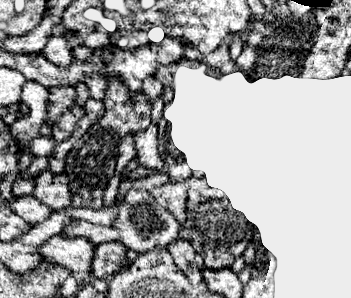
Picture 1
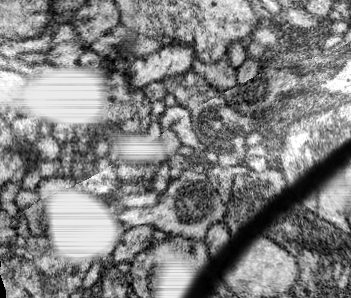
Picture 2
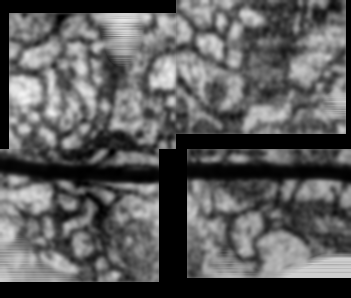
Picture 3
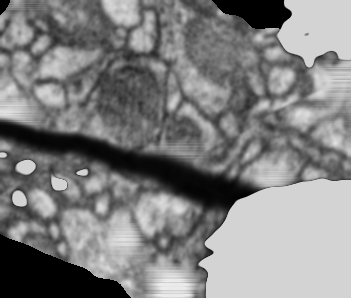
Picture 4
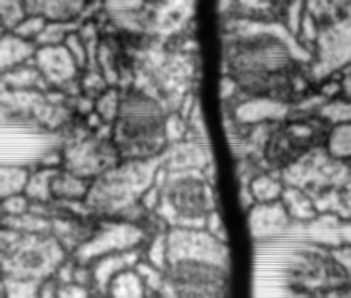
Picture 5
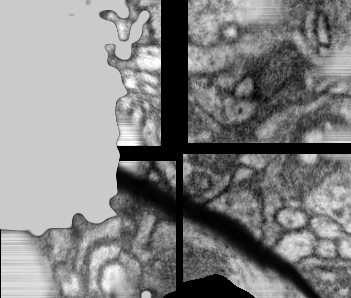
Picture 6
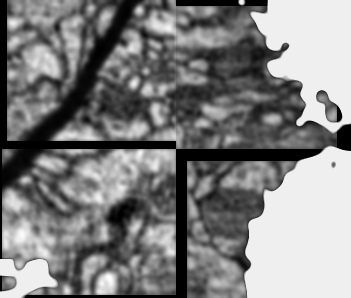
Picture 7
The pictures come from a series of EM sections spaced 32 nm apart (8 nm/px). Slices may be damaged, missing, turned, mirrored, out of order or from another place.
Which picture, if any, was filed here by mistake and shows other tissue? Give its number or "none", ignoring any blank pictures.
none

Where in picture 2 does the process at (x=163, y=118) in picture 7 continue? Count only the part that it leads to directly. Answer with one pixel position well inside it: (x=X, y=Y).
(x=170, y=142)

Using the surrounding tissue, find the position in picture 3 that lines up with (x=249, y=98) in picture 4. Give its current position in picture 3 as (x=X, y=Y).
(x=99, y=222)

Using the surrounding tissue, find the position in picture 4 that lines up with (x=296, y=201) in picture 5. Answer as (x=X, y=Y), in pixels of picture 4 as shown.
(x=25, y=73)

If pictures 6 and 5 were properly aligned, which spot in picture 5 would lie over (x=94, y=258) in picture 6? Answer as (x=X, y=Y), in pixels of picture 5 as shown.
(x=102, y=269)

